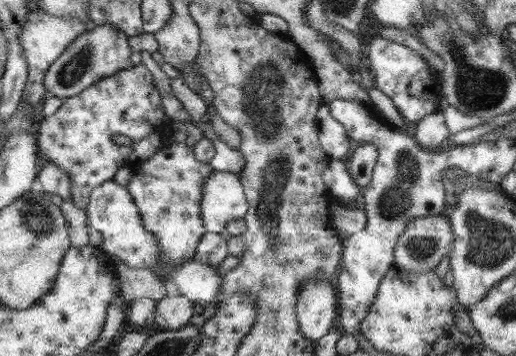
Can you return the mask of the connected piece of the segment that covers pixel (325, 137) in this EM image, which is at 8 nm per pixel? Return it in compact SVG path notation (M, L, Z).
M324 103L319 107L317 119L317 125L319 125L318 140L322 150L331 160L340 160L341 157L349 153L349 147L351 147L350 137L345 128L330 115L330 107Z

